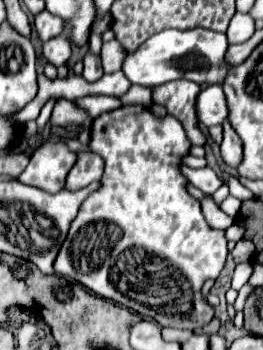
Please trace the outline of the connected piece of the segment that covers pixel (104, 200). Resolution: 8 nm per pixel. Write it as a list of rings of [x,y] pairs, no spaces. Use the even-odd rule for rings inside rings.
[[[124,105],[96,117],[92,121],[90,151],[104,159],[104,175],[100,187],[86,197],[76,219],[72,221],[68,237],[54,261],[54,271],[58,275],[72,277],[100,297],[112,299],[132,311],[138,311],[140,315],[152,317],[162,327],[198,329],[210,323],[214,310],[202,297],[202,285],[208,279],[218,279],[222,273],[228,257],[228,239],[224,231],[208,225],[200,201],[186,189],[190,181],[182,175],[180,167],[182,157],[190,153],[190,145],[192,143],[188,143],[178,119],[172,115],[158,117],[142,105]],[[172,267],[180,267],[180,271],[184,271],[184,279],[178,279],[178,273],[174,273],[178,269]]]

